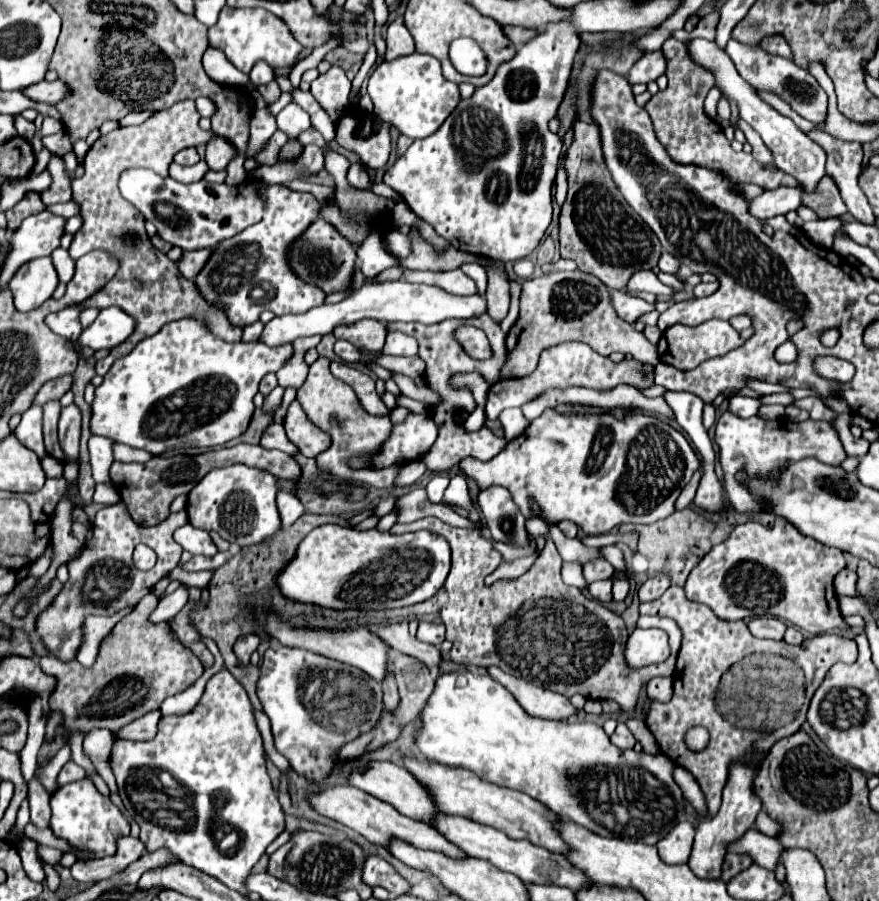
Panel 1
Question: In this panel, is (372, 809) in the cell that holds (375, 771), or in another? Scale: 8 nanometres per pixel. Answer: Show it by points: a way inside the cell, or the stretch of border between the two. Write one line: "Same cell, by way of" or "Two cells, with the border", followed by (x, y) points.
Two cells, with the border (349, 785), (371, 794), (378, 800), (391, 804), (399, 813), (405, 814), (414, 820), (428, 823)

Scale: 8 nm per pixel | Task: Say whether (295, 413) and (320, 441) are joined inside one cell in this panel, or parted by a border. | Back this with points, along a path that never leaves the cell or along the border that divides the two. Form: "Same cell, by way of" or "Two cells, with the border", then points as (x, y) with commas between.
Same cell, by way of (303, 430)

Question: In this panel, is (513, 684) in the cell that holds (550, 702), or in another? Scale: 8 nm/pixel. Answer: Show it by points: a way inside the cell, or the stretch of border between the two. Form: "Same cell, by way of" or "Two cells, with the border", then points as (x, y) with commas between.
Same cell, by way of (531, 697)

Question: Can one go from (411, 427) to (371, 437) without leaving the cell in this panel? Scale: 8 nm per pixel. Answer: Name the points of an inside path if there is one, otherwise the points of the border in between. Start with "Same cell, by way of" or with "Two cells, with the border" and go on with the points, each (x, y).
Two cells, with the border (393, 425), (390, 437), (387, 437), (387, 440), (383, 443), (382, 449), (379, 451), (378, 455), (375, 455), (372, 459), (364, 457), (353, 458)

